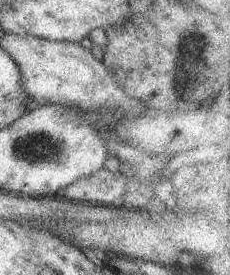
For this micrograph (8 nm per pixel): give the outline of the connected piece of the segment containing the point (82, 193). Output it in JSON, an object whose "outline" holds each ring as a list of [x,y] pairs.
{"outline":[[[103,167],[87,177],[76,179],[64,189],[69,200],[121,208],[127,182],[129,180],[118,171]]]}

